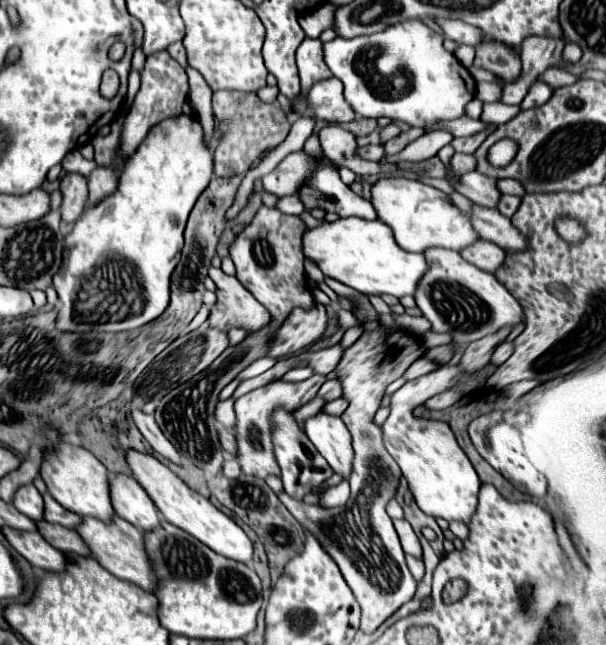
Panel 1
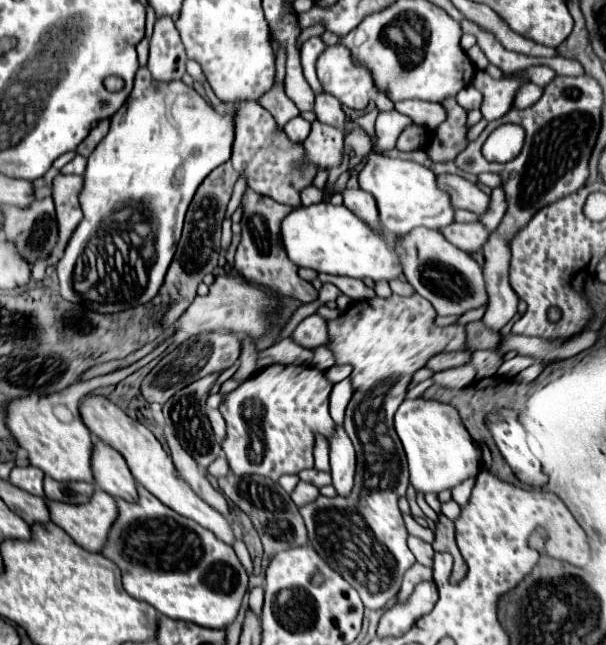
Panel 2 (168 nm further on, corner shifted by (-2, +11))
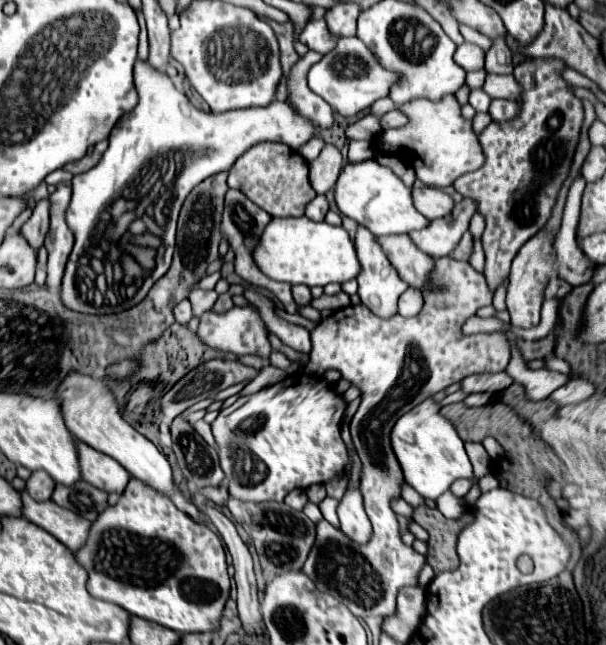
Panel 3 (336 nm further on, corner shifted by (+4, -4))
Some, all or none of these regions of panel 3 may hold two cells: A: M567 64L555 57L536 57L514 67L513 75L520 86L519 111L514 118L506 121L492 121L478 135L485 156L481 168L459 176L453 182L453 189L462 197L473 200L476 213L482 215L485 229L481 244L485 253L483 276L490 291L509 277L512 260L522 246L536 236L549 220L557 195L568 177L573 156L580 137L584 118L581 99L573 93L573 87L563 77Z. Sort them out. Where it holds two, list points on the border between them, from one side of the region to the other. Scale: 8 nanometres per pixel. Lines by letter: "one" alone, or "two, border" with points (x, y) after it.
A: one

